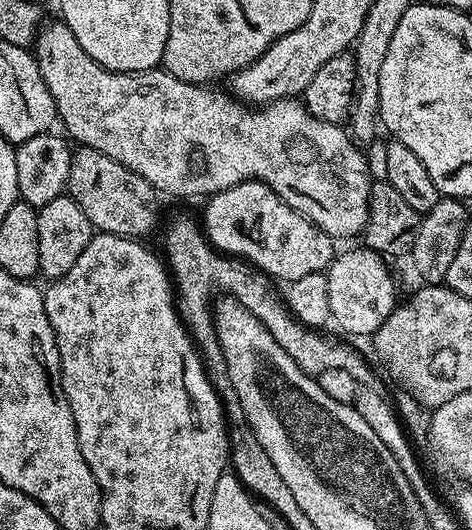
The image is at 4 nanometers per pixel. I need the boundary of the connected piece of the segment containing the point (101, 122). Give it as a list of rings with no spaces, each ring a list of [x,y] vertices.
[[[62,21],[49,24],[36,34],[33,43],[35,59],[41,68],[42,78],[45,79],[49,87],[50,94],[53,95],[56,114],[60,122],[64,123],[69,131],[68,136],[74,141],[79,141],[79,145],[101,151],[102,154],[109,155],[115,162],[121,163],[127,170],[134,174],[141,175],[146,182],[153,186],[160,194],[167,193],[175,197],[210,197],[215,193],[228,190],[229,187],[236,186],[237,183],[245,181],[264,181],[269,188],[279,196],[289,207],[293,207],[303,217],[308,217],[314,225],[321,231],[325,231],[332,239],[339,237],[358,238],[363,232],[369,219],[369,191],[373,180],[370,171],[367,169],[367,159],[364,150],[353,140],[350,132],[342,124],[333,121],[322,121],[312,115],[302,100],[286,97],[280,101],[272,101],[270,105],[262,107],[248,107],[244,102],[234,99],[230,94],[219,91],[211,91],[209,87],[189,84],[187,81],[179,80],[167,70],[156,67],[149,72],[123,73],[113,72],[111,69],[103,68],[95,60],[86,55],[84,48],[77,43],[76,37]]]

